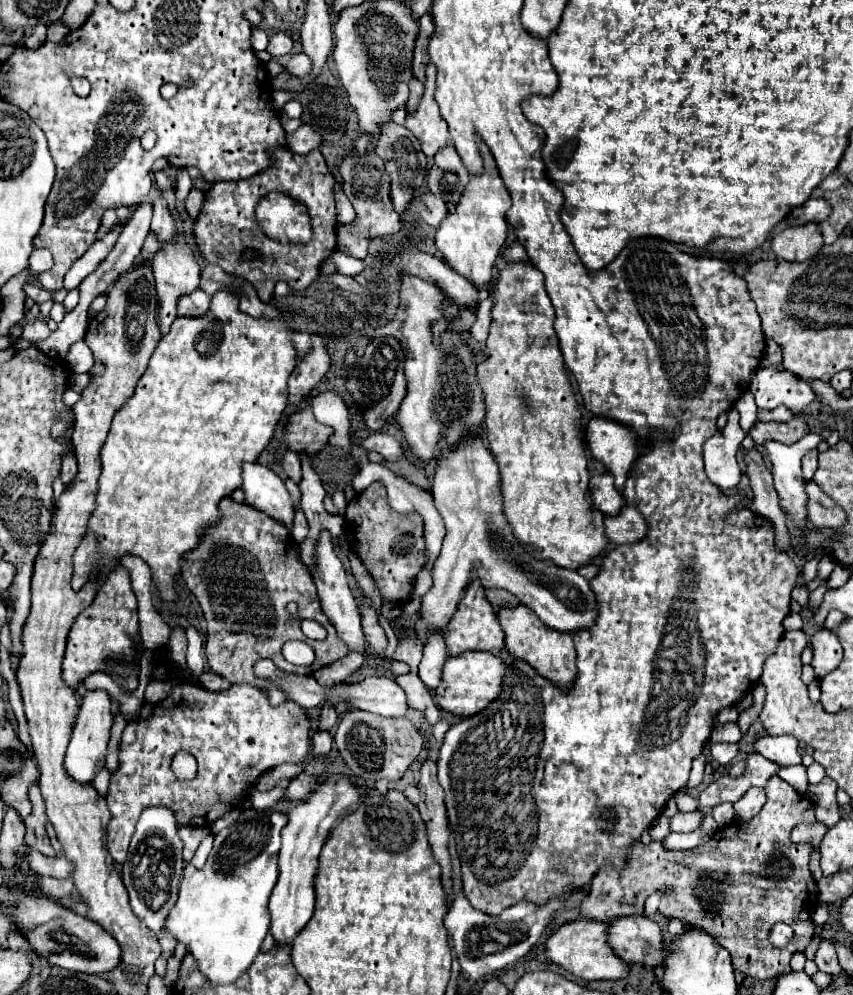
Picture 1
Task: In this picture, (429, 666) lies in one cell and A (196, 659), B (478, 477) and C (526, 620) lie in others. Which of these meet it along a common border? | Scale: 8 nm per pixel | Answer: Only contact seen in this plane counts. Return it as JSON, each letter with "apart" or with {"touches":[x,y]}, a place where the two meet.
{"A":"apart","B":{"touches":[432,634]},"C":"apart"}

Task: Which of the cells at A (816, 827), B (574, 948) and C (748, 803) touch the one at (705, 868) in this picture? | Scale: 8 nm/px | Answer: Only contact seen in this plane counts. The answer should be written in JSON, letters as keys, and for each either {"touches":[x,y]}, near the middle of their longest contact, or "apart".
{"A":{"touches":[801,842]},"B":{"touches":[593,919]},"C":{"touches":[759,810]}}

